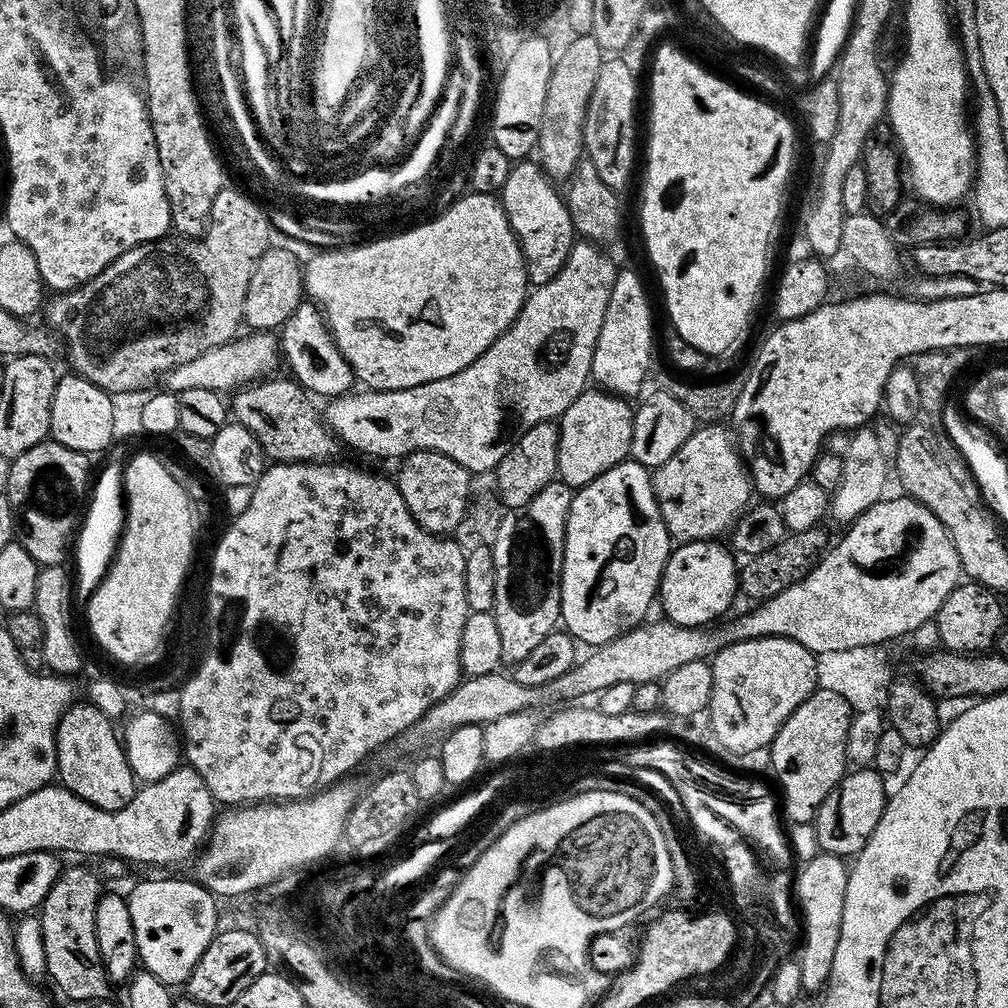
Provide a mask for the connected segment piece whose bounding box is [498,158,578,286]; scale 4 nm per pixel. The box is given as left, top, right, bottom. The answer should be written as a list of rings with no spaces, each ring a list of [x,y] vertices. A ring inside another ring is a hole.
[[[525,158],[513,163],[510,178],[506,178],[498,199],[504,205],[504,213],[514,230],[524,255],[524,265],[528,271],[528,283],[535,286],[550,282],[562,270],[577,232],[571,224],[570,210],[565,204],[561,189],[549,179],[539,163]]]

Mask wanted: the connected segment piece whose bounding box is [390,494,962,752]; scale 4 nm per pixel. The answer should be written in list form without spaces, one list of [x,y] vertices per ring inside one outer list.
[[[900,494],[900,497],[898,497],[897,500],[888,499],[889,498],[882,498],[874,506],[867,508],[867,510],[865,510],[857,520],[852,521],[851,524],[847,525],[845,532],[848,533],[846,533],[837,544],[835,541],[835,543],[825,551],[819,562],[810,570],[810,574],[806,574],[801,578],[801,580],[790,585],[789,588],[783,588],[774,598],[757,603],[755,607],[753,607],[756,608],[753,612],[748,612],[745,616],[740,616],[737,620],[730,621],[725,628],[716,628],[720,626],[687,628],[681,624],[673,624],[672,621],[667,618],[659,618],[660,620],[654,621],[653,624],[644,622],[639,626],[630,629],[629,632],[623,632],[622,635],[618,638],[614,638],[608,644],[593,647],[591,651],[589,651],[592,653],[590,653],[585,660],[583,657],[583,659],[576,663],[570,670],[566,670],[566,674],[562,674],[562,678],[554,678],[554,682],[546,682],[542,686],[522,686],[522,682],[518,682],[507,671],[504,672],[504,670],[497,670],[490,674],[470,676],[461,679],[460,683],[456,685],[456,688],[450,690],[450,694],[446,694],[446,698],[442,698],[437,704],[430,706],[430,710],[426,710],[426,714],[422,714],[422,718],[418,718],[418,722],[414,722],[414,726],[407,728],[401,736],[397,736],[396,739],[392,741],[390,745],[391,751],[404,752],[407,748],[416,748],[419,744],[426,743],[431,736],[437,735],[436,737],[439,737],[441,734],[452,732],[453,729],[458,726],[466,726],[467,724],[479,724],[483,726],[490,722],[494,722],[498,718],[506,718],[506,714],[518,714],[519,712],[537,710],[536,708],[542,707],[543,704],[557,703],[556,705],[559,705],[561,702],[572,702],[575,701],[572,700],[575,696],[588,696],[591,692],[592,695],[598,694],[604,688],[614,686],[614,682],[631,682],[631,684],[634,685],[645,684],[651,680],[660,682],[663,681],[665,676],[668,676],[674,670],[678,670],[678,666],[686,666],[686,662],[694,662],[695,660],[708,660],[715,656],[717,652],[721,652],[726,645],[733,644],[739,640],[749,640],[750,638],[758,638],[759,636],[789,636],[794,642],[802,642],[802,646],[806,646],[806,650],[820,653],[824,651],[849,650],[854,647],[870,647],[872,645],[884,646],[888,644],[887,640],[896,640],[899,636],[907,637],[916,627],[921,626],[921,624],[927,620],[935,617],[938,606],[942,606],[942,602],[946,602],[946,594],[950,594],[950,590],[954,590],[956,585],[961,583],[962,569],[960,566],[960,559],[958,558],[958,550],[954,550],[954,542],[950,542],[950,534],[946,534],[942,522],[938,522],[938,518],[934,518],[934,514],[930,514],[930,510],[926,510],[926,506],[922,506],[918,501],[909,498],[904,494]]]

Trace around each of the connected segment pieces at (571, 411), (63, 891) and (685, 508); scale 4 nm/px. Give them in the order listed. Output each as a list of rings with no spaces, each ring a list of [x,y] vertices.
[[[603,390],[592,391],[578,394],[578,398],[574,398],[574,402],[570,402],[567,410],[558,417],[560,441],[556,474],[573,490],[594,482],[598,474],[606,474],[606,470],[630,456],[633,405],[623,396]]]
[[[84,868],[65,871],[38,909],[40,944],[44,947],[44,964],[48,967],[49,978],[62,995],[89,1002],[109,999],[114,988],[98,950],[98,933],[94,931],[94,914],[102,895],[102,880],[95,871],[92,872]]]
[[[708,422],[697,427],[686,442],[673,454],[667,462],[662,462],[652,472],[652,485],[656,501],[660,507],[662,518],[666,522],[666,530],[673,541],[716,540],[720,535],[731,533],[737,520],[745,514],[753,503],[754,485],[751,475],[742,459],[731,431],[724,429],[720,422]]]

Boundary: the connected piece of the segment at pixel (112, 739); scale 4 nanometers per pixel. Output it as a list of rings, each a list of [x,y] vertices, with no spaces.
[[[91,702],[83,703],[69,704],[56,727],[56,776],[63,787],[78,794],[78,798],[90,802],[90,806],[98,806],[98,810],[111,812],[122,810],[134,798],[138,787],[137,778],[132,772],[128,755],[124,753],[124,746],[114,720]]]

